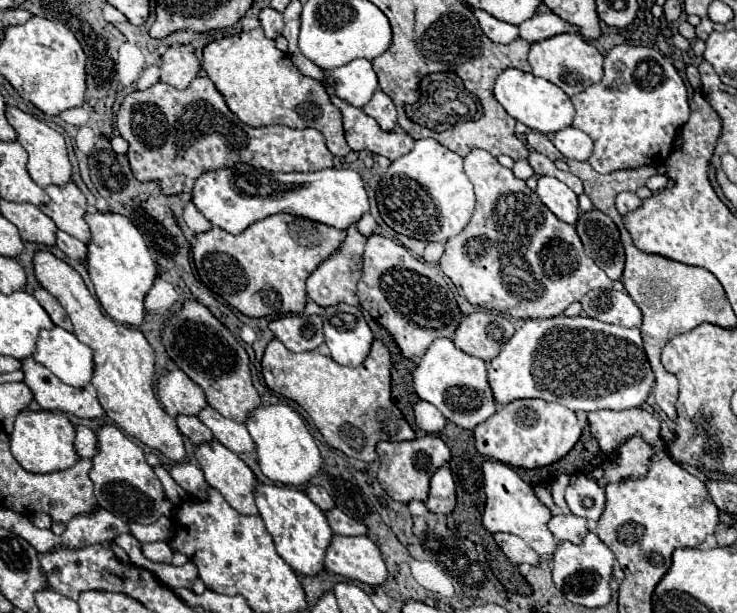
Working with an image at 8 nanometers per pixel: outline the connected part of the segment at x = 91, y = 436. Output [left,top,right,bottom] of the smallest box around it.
[75,426,95,458]

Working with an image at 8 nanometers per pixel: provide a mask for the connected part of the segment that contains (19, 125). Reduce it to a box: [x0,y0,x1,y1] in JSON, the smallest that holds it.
[7,106,71,188]

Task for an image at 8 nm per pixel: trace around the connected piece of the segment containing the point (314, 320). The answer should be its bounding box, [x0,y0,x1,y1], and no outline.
[269,316,323,352]

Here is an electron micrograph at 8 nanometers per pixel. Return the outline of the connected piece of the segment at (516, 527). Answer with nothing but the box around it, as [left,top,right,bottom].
[483,460,557,556]

